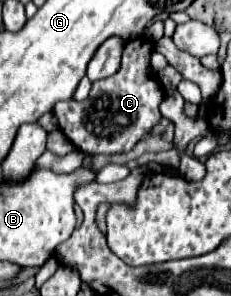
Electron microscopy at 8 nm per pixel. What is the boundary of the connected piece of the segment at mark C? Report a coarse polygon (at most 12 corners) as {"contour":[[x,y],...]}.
{"contour":[[125,44],[121,68],[53,108],[85,154],[129,152],[161,120],[147,76],[153,44]]}

